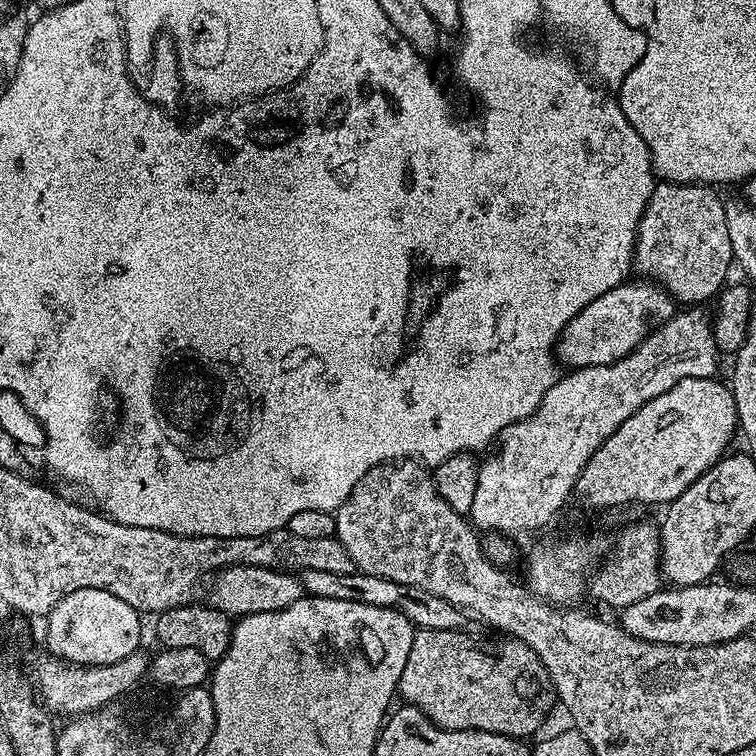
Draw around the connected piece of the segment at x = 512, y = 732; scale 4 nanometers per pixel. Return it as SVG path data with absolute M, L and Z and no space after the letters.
M420 630L417 631L414 642L410 646L410 658L406 658L406 666L402 670L402 678L400 679L399 695L404 695L403 703L405 705L417 708L425 712L440 728L445 728L447 732L493 732L494 734L502 734L503 736L514 736L517 738L529 738L544 724L544 719L552 712L552 707L557 707L558 697L556 691L552 688L550 678L546 674L546 666L542 666L542 662L538 658L538 654L534 654L534 650L530 650L530 646L526 646L524 641L515 638L504 638L500 648L492 640L475 640L472 636L467 636L467 631L451 632L450 630Z

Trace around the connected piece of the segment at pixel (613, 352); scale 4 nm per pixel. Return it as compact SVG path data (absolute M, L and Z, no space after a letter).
M643 278L634 280L614 286L614 290L606 290L602 298L594 298L590 306L586 306L581 312L574 314L574 318L570 318L570 322L561 330L560 339L556 342L556 358L563 367L565 364L565 369L575 370L588 368L592 364L602 366L618 362L629 356L650 333L658 330L667 320L676 315L677 301L672 299L672 295L665 288Z

